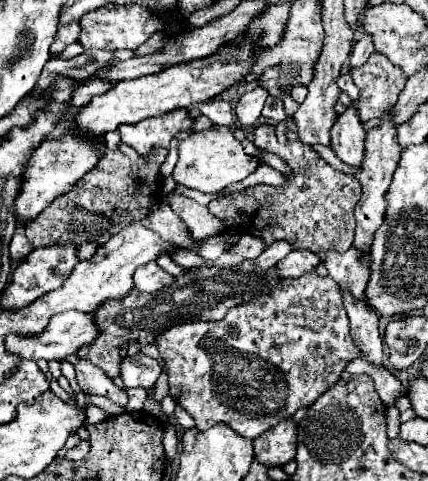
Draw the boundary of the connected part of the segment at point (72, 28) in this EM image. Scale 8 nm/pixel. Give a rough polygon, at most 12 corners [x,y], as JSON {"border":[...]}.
{"border":[[79,22],[59,26],[51,45],[51,58],[77,42]]}

